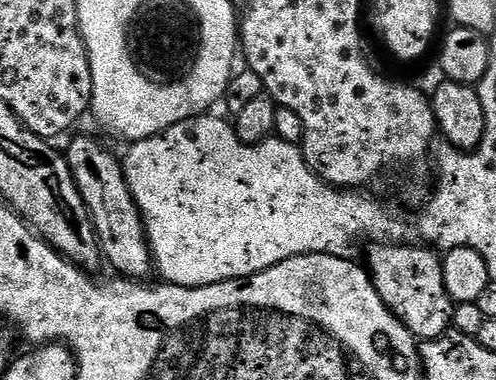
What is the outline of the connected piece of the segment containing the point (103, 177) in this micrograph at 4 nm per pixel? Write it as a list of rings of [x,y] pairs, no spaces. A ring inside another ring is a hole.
[[[89,136],[75,137],[69,149],[64,149],[63,155],[75,178],[75,186],[93,219],[104,263],[110,264],[117,271],[114,273],[118,277],[144,281],[148,277],[145,275],[152,273],[155,265],[141,211],[135,198],[129,195],[122,161],[118,157],[116,160],[99,141]]]

